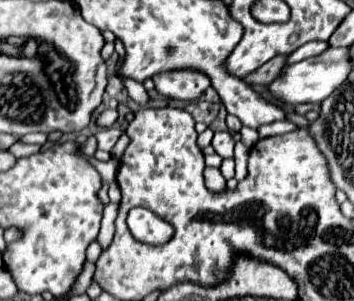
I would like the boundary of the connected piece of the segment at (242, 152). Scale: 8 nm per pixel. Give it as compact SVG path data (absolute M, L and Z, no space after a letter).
M236 142L234 160L236 160L236 176L234 178L240 182L246 176L246 162L248 162L248 148L242 142Z

